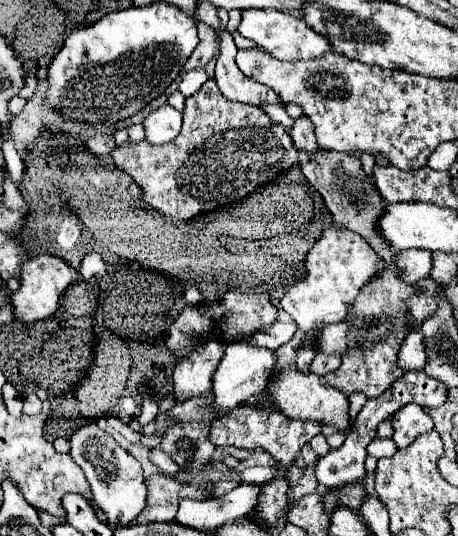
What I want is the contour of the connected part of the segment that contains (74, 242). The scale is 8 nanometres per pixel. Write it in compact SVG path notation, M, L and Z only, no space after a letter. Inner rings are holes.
M41 137L39 141L35 141L35 149L33 149L33 155L27 159L27 169L25 169L25 177L23 177L23 183L21 183L21 195L25 197L25 201L29 203L29 219L27 219L27 227L23 229L23 235L21 235L21 243L25 245L29 257L31 255L41 255L41 253L49 253L49 255L55 255L55 257L61 257L63 261L67 261L69 265L73 267L79 267L83 255L91 253L91 251L99 251L103 255L103 259L135 259L143 265L151 265L151 269L155 271L169 271L169 275L175 275L175 277L181 277L181 281L187 285L195 285L201 293L203 293L203 299L217 299L223 295L223 291L271 291L271 289L287 289L291 287L293 283L297 283L303 275L305 275L305 269L303 269L303 255L309 251L309 247L319 239L319 233L331 225L331 213L329 209L325 207L321 195L313 189L313 185L307 183L301 167L293 167L289 169L285 175L281 175L277 181L269 183L267 187L259 191L253 191L251 195L247 195L245 201L239 201L231 207L221 207L221 209L215 209L211 213L203 213L203 215L195 215L195 219L189 219L187 223L183 221L177 221L177 219L171 219L171 217L165 217L165 215L159 215L159 211L147 207L143 203L143 193L139 191L139 185L133 183L133 179L125 173L125 171L119 171L111 159L97 159L87 147L79 145L75 139L67 139L67 137ZM51 147L53 151L51 153L45 153L45 149Z

